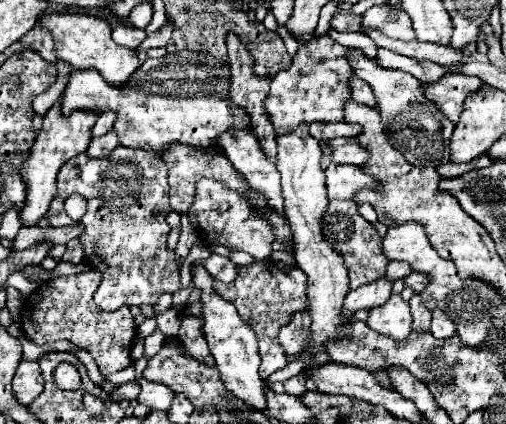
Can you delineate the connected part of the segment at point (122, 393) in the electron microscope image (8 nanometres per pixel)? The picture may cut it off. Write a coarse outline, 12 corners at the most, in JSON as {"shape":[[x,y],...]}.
{"shape":[[136,381],[116,385],[110,399],[116,403],[134,401],[140,395]]}

